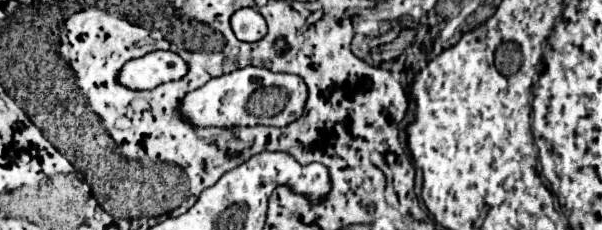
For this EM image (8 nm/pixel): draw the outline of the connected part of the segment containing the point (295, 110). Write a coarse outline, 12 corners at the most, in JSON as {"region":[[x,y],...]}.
{"region":[[247,66],[189,92],[195,126],[287,126],[301,76]]}

